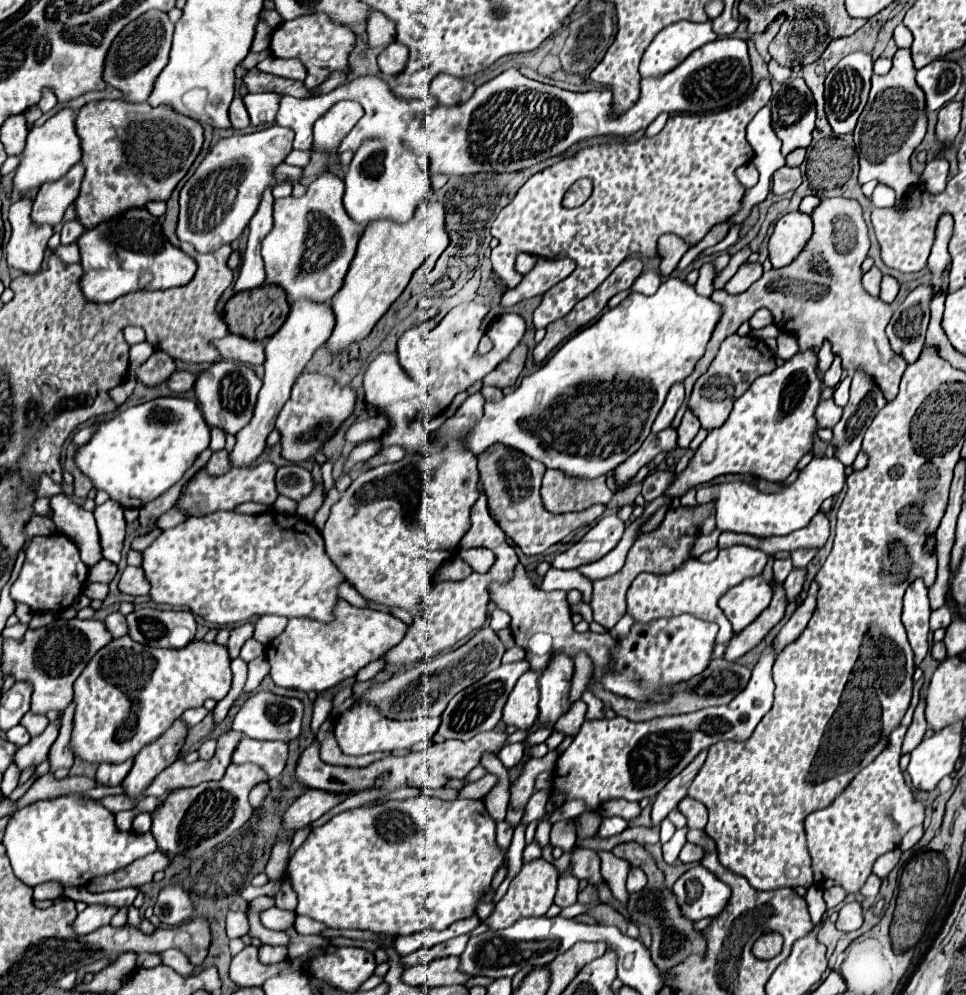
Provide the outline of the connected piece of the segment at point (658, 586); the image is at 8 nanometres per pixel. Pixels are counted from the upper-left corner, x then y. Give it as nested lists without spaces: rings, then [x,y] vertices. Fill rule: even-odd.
[[[734,545],[728,549],[720,549],[718,557],[712,563],[700,563],[696,559],[688,559],[680,569],[666,575],[640,573],[632,581],[626,593],[628,615],[632,615],[636,623],[648,623],[662,617],[674,617],[674,611],[686,611],[688,615],[694,615],[698,619],[714,621],[720,627],[716,643],[728,643],[732,637],[732,625],[728,623],[726,615],[720,611],[718,599],[720,595],[724,595],[724,591],[732,589],[736,583],[742,583],[746,577],[762,575],[766,561],[768,555],[764,551],[744,545]]]

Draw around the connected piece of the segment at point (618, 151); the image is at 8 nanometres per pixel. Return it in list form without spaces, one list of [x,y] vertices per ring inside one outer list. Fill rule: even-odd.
[[[762,79],[756,85],[756,91],[742,101],[738,107],[704,113],[702,115],[670,115],[664,129],[654,137],[640,137],[636,143],[612,143],[612,145],[592,145],[578,151],[574,157],[564,159],[536,175],[532,175],[516,193],[516,197],[498,213],[492,223],[492,237],[500,239],[500,245],[492,249],[492,269],[500,280],[512,289],[523,276],[514,271],[516,257],[520,253],[530,255],[548,255],[546,259],[572,259],[576,263],[574,273],[570,273],[564,281],[554,285],[542,295],[542,303],[534,311],[536,329],[544,329],[548,323],[568,315],[572,307],[592,293],[628,255],[642,253],[644,257],[658,255],[658,237],[664,233],[674,233],[690,247],[696,245],[714,223],[720,223],[740,211],[744,187],[736,181],[736,167],[744,165],[752,159],[752,147],[746,141],[746,127],[754,119],[754,115],[770,101],[772,83],[770,79]],[[578,179],[592,179],[592,195],[588,201],[576,209],[566,209],[562,205],[564,193]]]

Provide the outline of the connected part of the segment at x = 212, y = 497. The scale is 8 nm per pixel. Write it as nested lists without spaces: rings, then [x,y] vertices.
[[[264,463],[264,465],[254,465],[248,469],[230,469],[228,473],[220,475],[220,477],[210,477],[204,469],[188,483],[186,495],[178,501],[178,507],[186,509],[192,515],[208,515],[212,511],[220,511],[220,509],[234,509],[236,505],[244,503],[244,501],[254,501],[254,503],[264,503],[264,505],[272,505],[278,497],[276,493],[276,485],[274,485],[274,473],[276,473],[276,465],[274,463]]]

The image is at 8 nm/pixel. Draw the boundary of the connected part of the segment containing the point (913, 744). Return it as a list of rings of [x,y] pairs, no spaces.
[[[920,689],[920,701],[916,705],[916,711],[914,711],[914,721],[912,725],[908,727],[908,733],[904,737],[904,743],[902,743],[902,753],[908,753],[912,749],[916,749],[924,737],[924,731],[926,731],[926,717],[924,717],[924,709],[926,709],[926,691]]]

